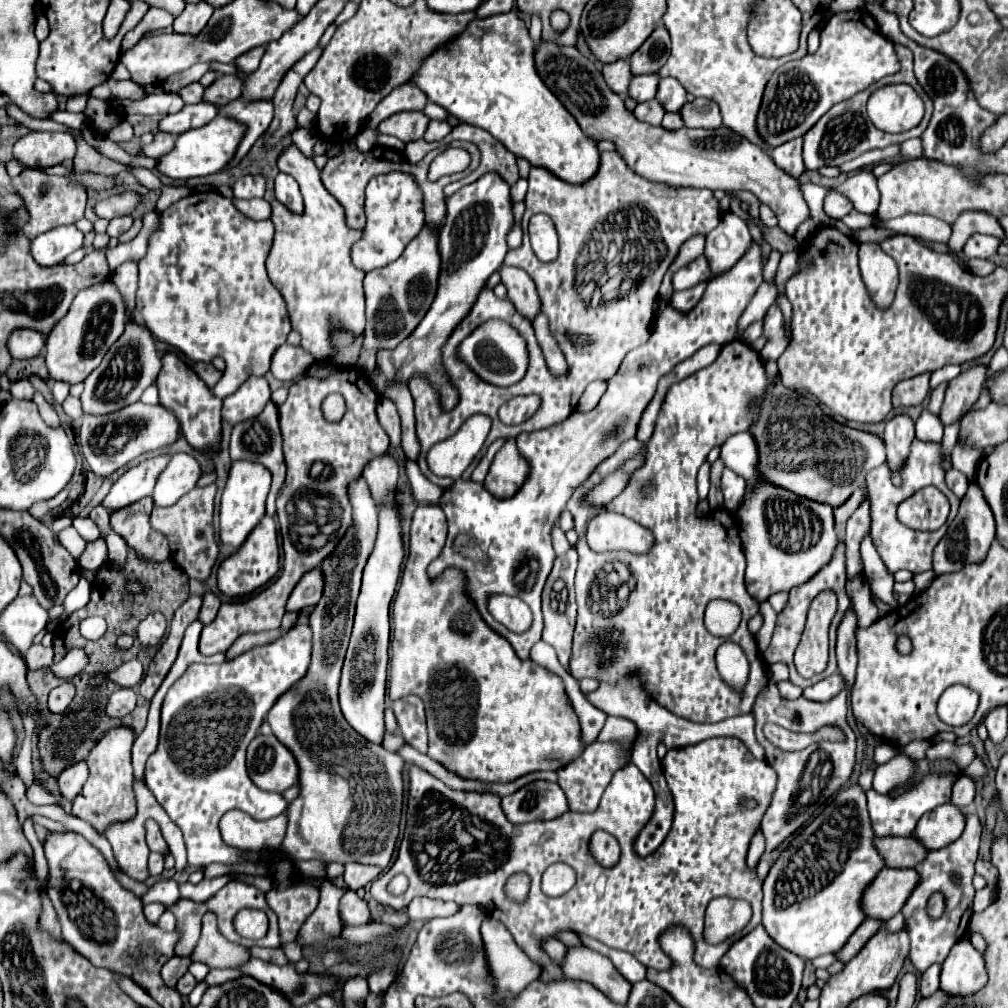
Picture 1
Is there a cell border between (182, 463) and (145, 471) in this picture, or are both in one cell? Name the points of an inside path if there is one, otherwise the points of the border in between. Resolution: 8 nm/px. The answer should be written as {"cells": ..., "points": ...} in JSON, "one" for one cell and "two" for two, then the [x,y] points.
{"cells":"two","points":[[151,497],[156,480],[162,473],[162,470],[168,465],[171,456]]}

